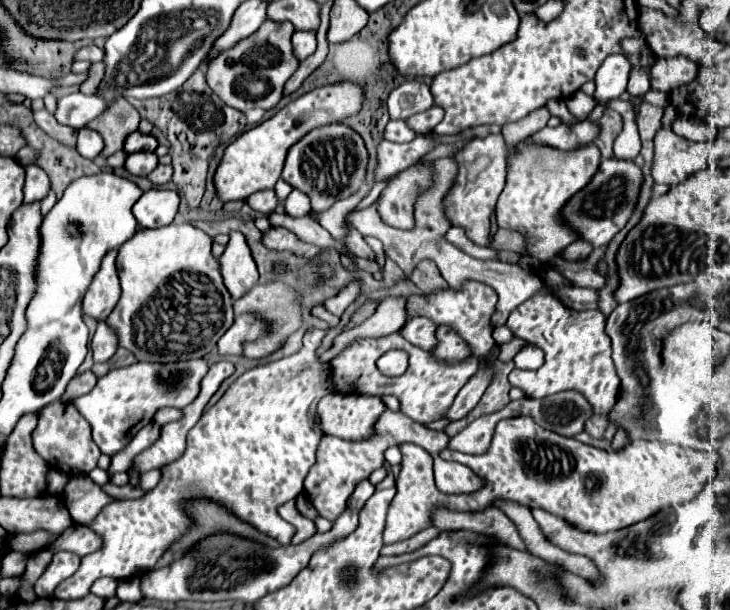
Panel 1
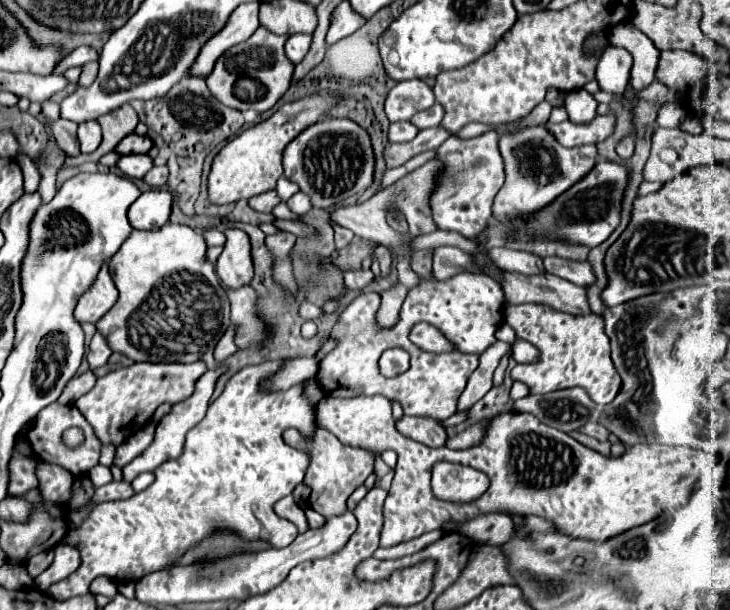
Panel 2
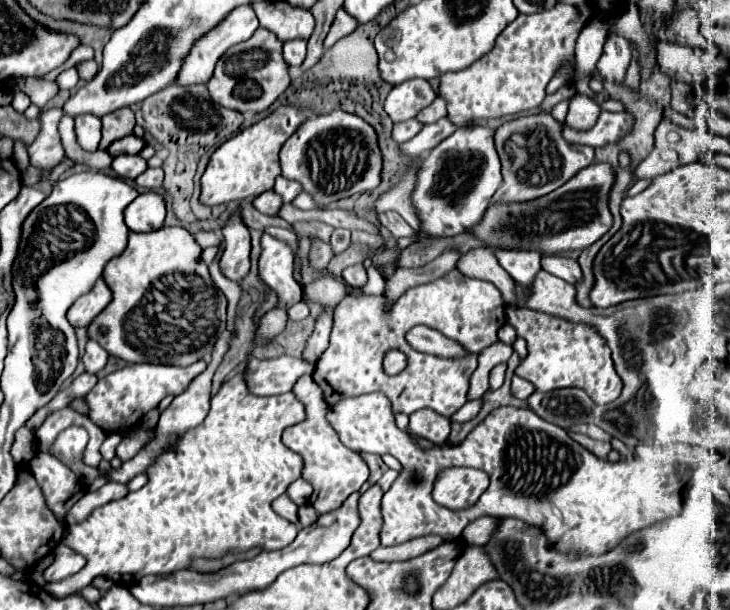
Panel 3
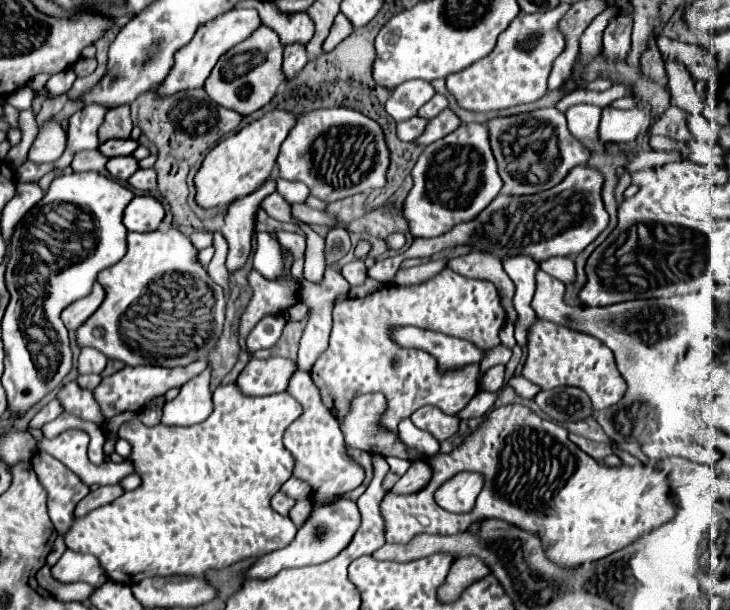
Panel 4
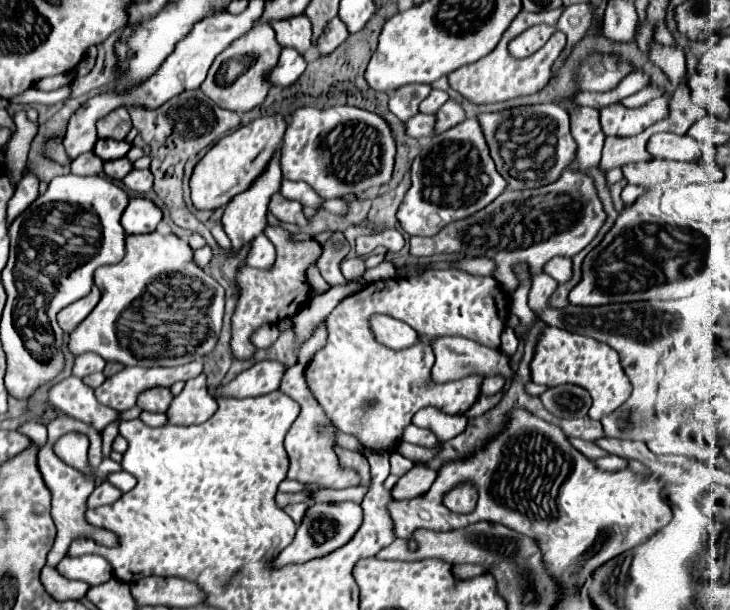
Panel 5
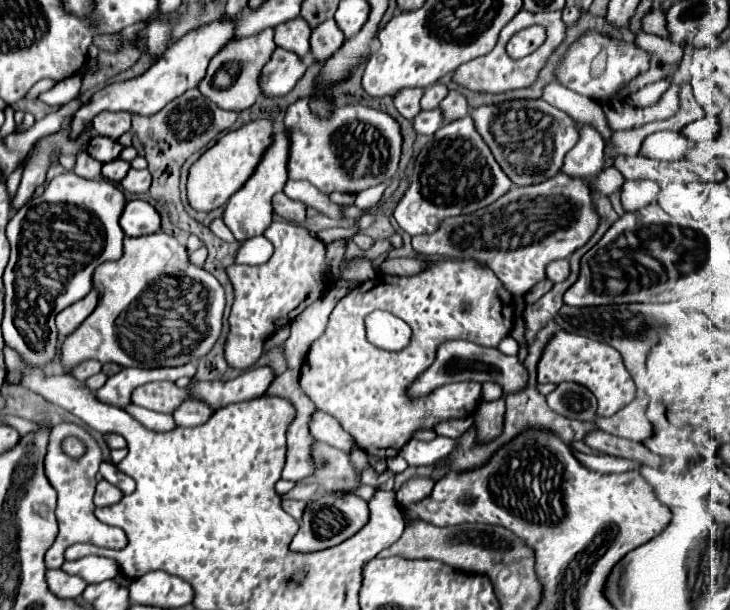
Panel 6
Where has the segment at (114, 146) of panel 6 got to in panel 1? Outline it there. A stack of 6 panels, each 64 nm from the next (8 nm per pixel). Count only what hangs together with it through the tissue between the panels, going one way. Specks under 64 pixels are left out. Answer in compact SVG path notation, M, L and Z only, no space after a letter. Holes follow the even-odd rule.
M138 130L132 132L124 144L124 150L128 154L132 154L132 152L154 152L156 148L158 148L158 140L152 134L142 134Z

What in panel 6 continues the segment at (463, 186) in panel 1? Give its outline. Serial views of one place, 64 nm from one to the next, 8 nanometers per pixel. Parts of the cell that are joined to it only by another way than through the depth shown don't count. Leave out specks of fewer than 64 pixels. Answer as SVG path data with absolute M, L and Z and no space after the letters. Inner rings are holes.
M470 116L442 126L430 142L420 150L414 172L410 176L410 186L402 200L394 210L394 218L404 232L410 236L432 234L440 222L450 216L472 214L510 190L508 176L498 168L490 148L474 128L474 120Z

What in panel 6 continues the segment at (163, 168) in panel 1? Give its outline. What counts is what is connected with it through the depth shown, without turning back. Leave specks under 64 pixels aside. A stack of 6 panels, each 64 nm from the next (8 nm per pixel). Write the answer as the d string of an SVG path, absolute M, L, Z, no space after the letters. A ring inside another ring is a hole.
M130 168L130 172L122 180L122 186L128 192L144 194L144 192L148 192L150 182L152 182L152 176L150 176L148 170L134 170L134 168Z

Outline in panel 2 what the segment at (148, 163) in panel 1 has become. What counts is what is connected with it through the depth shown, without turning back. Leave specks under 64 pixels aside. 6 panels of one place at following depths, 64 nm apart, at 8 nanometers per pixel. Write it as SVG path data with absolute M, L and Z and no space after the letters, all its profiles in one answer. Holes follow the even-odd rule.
M128 154L128 156L122 156L122 160L118 162L118 168L130 178L144 178L144 174L152 166L154 164L148 154Z

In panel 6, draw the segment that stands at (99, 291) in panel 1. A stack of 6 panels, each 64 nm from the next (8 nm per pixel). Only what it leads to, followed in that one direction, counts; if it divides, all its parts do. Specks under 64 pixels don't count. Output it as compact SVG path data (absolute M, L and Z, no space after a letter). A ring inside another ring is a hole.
M92 290L88 296L84 296L82 300L74 302L72 306L64 308L58 316L56 316L56 326L58 326L58 332L60 336L68 336L72 334L90 314L92 310L96 308L98 304L98 292Z

